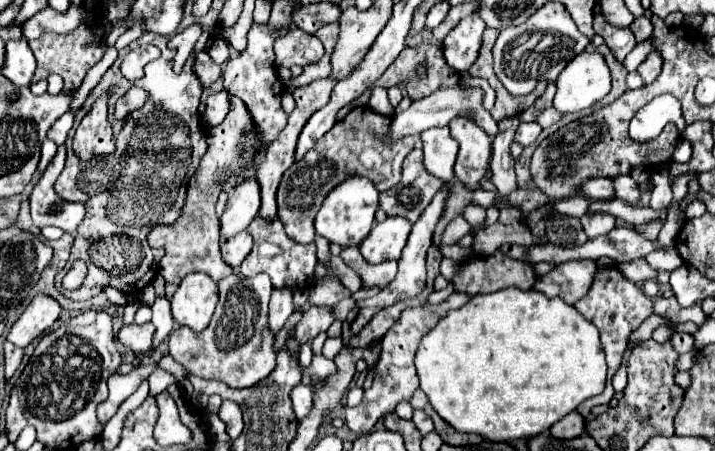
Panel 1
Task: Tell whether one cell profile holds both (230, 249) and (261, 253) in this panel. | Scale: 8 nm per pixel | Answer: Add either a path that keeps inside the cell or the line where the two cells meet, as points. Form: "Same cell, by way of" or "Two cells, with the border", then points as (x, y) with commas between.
Two cells, with the border (238, 270), (239, 267), (242, 265), (244, 258), (246, 258), (246, 256), (250, 254), (253, 248), (252, 235), (247, 231)

